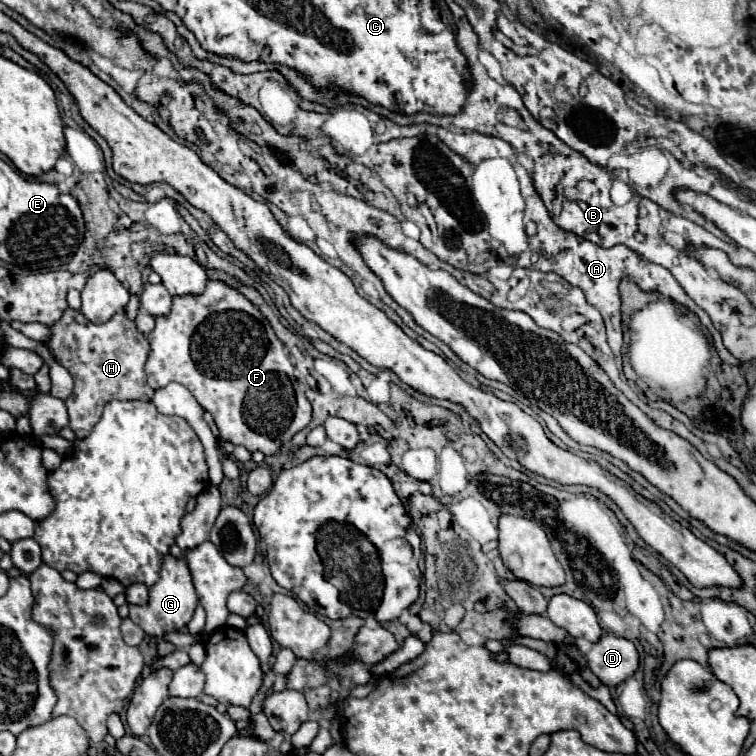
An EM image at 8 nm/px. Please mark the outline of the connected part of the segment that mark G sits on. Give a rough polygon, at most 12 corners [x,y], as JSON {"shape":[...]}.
{"shape":[[162,559],[160,579],[130,619],[146,633],[186,627],[198,605],[186,559]]}

